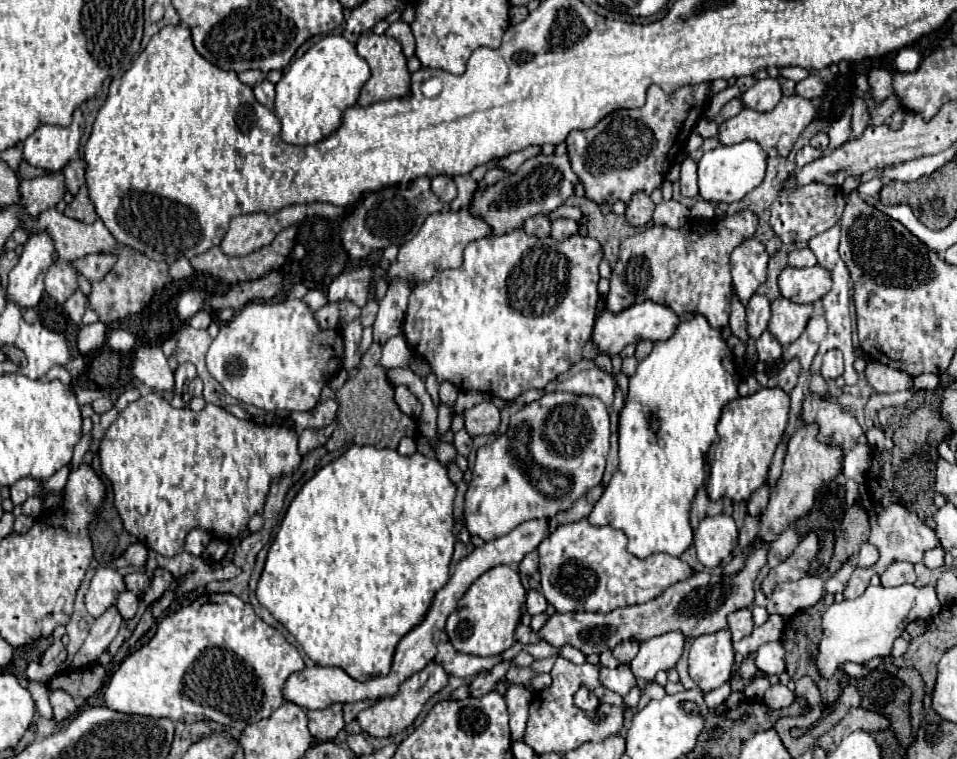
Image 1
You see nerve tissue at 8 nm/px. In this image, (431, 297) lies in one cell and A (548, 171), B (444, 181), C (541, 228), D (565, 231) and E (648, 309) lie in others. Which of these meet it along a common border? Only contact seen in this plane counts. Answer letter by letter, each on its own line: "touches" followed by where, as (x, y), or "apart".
A: touches (507, 233)
B: apart
C: touches (533, 235)
D: touches (564, 238)
E: touches (592, 328)

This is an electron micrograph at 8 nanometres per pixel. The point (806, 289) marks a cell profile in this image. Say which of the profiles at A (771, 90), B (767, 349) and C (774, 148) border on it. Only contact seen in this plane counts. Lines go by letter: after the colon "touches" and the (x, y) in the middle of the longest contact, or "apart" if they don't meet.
A: apart
B: apart
C: apart

